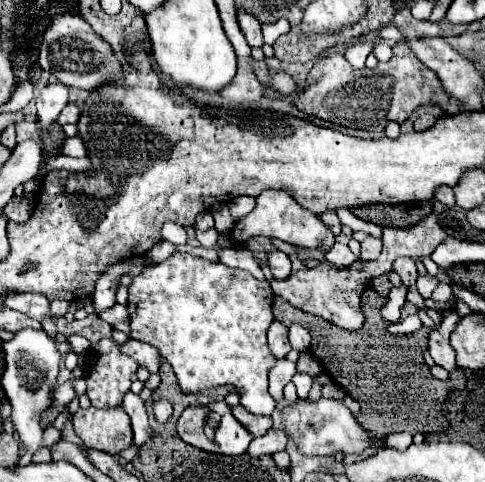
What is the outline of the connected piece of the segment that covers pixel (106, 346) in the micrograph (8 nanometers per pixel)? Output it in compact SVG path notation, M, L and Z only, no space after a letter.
M101 339L95 349L95 361L87 375L85 395L93 407L121 407L123 397L131 389L131 375L137 371L137 361L121 353L113 339Z

